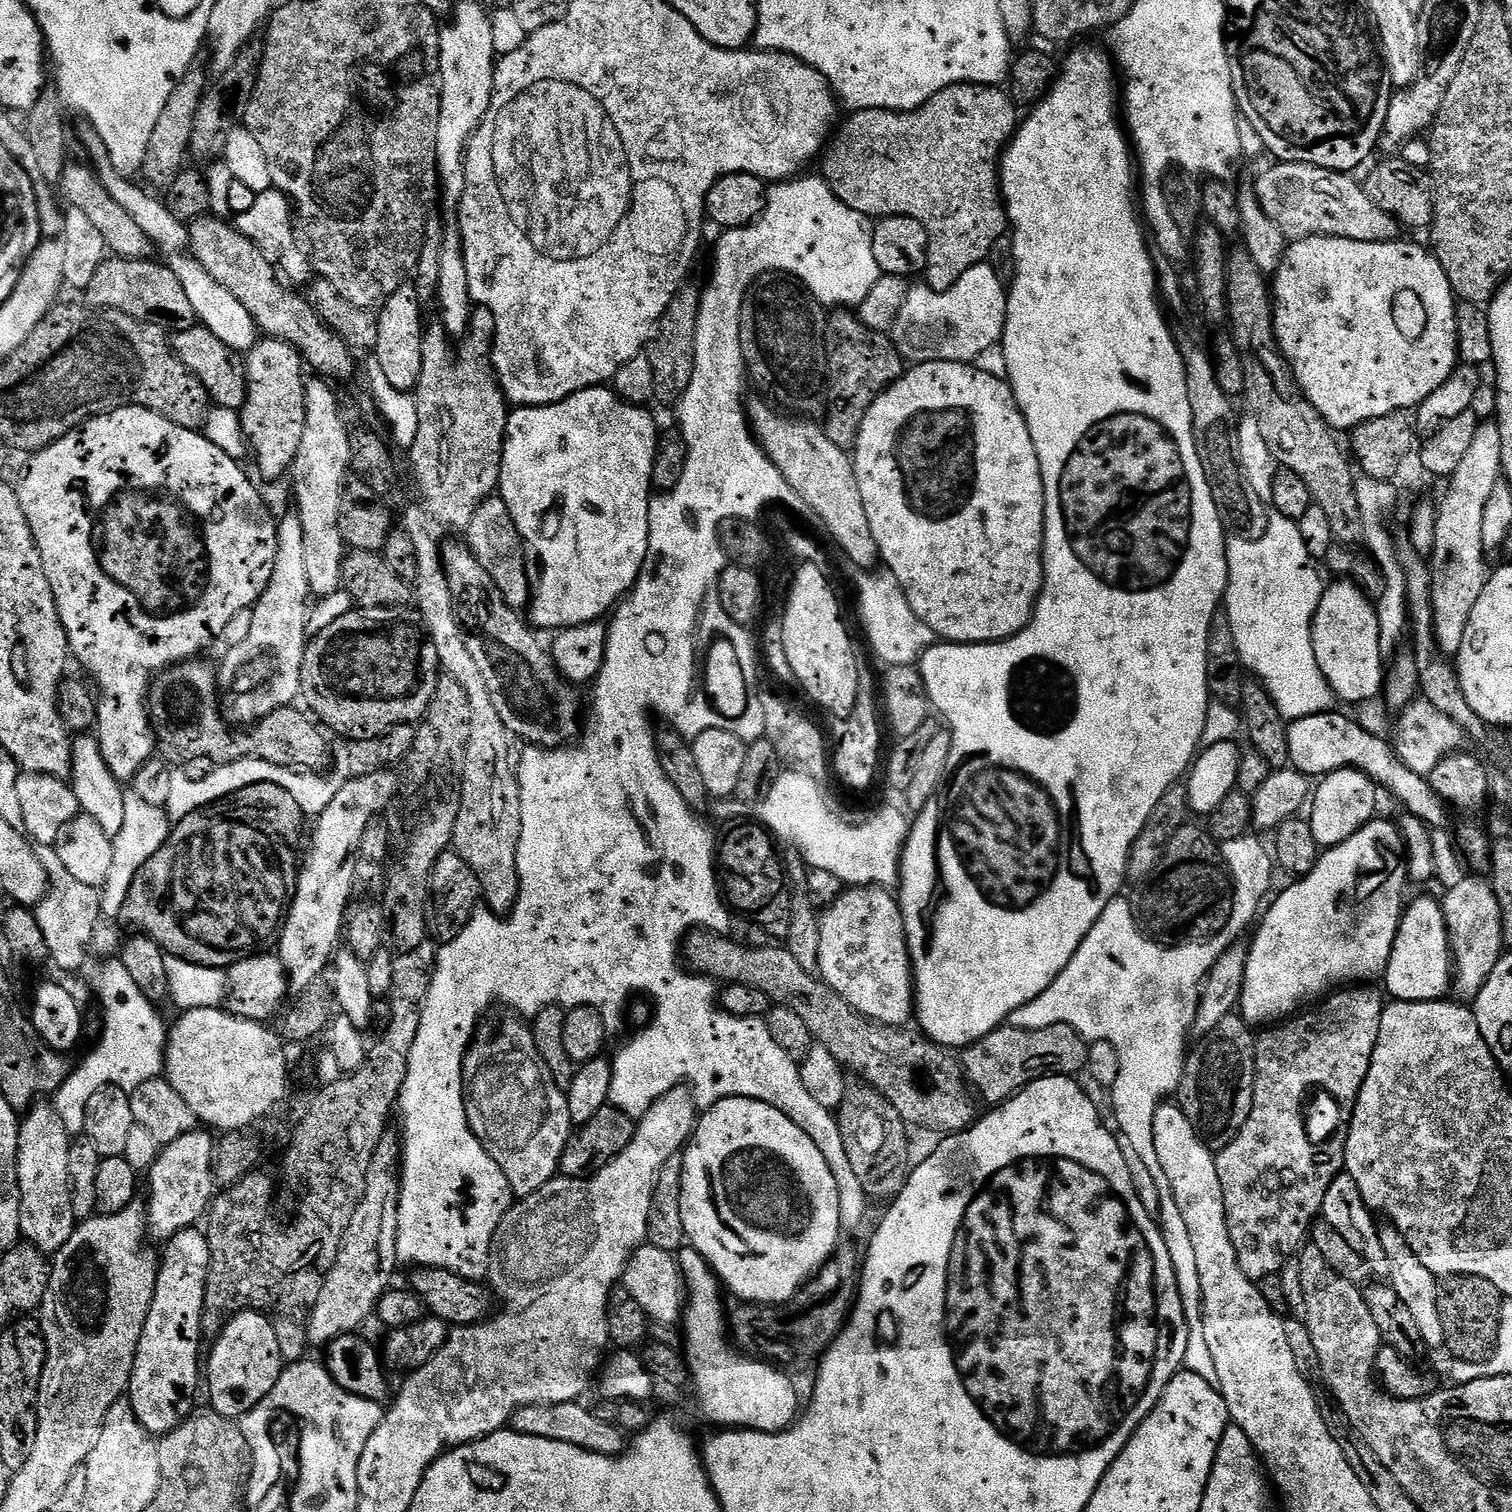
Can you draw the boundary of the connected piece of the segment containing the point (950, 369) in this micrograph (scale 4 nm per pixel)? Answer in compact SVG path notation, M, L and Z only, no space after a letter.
M930 361L909 367L909 369L905 376L903 373L885 392L880 394L880 397L870 406L870 410L866 410L866 418L862 422L860 433L854 445L858 490L862 494L862 506L866 506L866 518L870 518L870 530L874 534L874 542L878 542L883 567L891 572L904 588L905 596L910 602L914 614L918 614L918 618L922 618L922 622L926 622L926 626L930 626L930 630L935 632L941 641L954 644L995 644L997 640L1009 640L1010 637L1017 636L1023 628L1027 628L1036 611L1036 602L1040 599L1040 592L1044 588L1044 483L1042 482L1034 438L1030 438L1028 423L1024 413L1020 411L1016 395L1012 392L1012 386L1007 380L990 378L990 374L982 374L982 370L978 370L971 363Z

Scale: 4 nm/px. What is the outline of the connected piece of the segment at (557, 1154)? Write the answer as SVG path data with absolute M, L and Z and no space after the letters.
M512 1019L516 1020L506 1021L493 1036L488 1036L485 1040L477 1039L469 1048L468 1053L464 1055L464 1105L466 1106L466 1118L470 1130L478 1138L482 1147L490 1154L490 1158L494 1158L494 1162L498 1162L498 1166L502 1166L502 1170L506 1174L506 1182L510 1182L512 1187L513 1197L523 1198L542 1190L542 1186L546 1186L552 1180L557 1179L560 1171L560 1159L566 1150L568 1140L572 1136L574 1125L570 1118L567 1091L557 1082L554 1074L550 1074L550 1070L544 1067L544 1059L540 1057L531 1027L523 1019Z

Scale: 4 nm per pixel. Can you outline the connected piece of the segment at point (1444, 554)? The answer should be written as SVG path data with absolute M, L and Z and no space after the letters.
M1494 422L1477 423L1470 451L1462 458L1458 470L1447 477L1448 489L1444 492L1444 501L1438 504L1435 540L1430 553L1434 634L1440 651L1449 658L1455 658L1462 650L1470 613L1490 575L1489 557L1482 546L1482 517L1494 486L1501 480L1502 434Z

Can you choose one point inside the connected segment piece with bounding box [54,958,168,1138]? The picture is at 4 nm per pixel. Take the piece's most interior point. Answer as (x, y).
(131, 1049)

